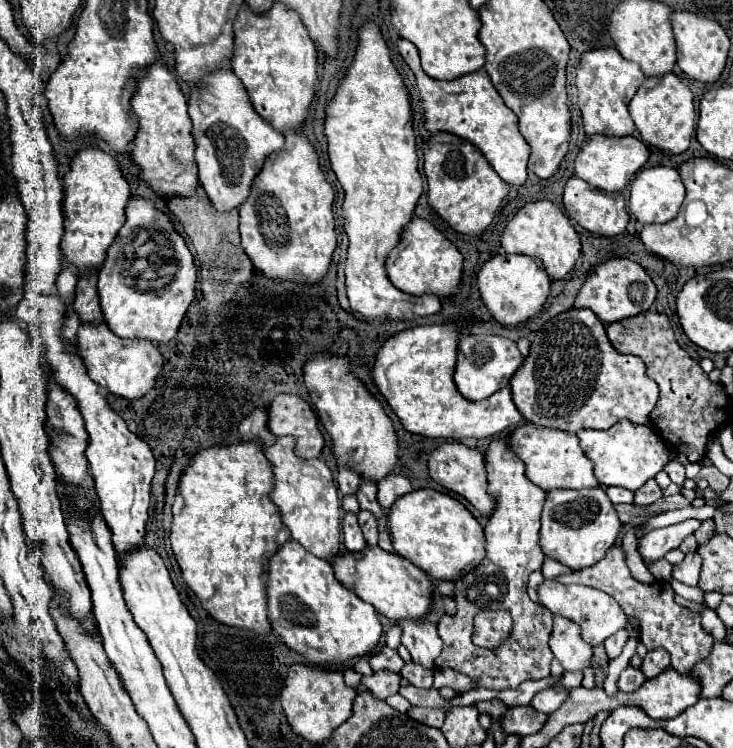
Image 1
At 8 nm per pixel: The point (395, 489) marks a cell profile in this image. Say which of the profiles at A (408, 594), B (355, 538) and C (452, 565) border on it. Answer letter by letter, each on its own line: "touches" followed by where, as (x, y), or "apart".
A: apart
B: apart
C: touches (398, 498)

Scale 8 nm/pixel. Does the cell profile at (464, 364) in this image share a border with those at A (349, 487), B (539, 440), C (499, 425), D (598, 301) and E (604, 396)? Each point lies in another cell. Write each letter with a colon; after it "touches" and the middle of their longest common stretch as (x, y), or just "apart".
A: apart
B: apart
C: touches (456, 386)
D: apart
E: touches (516, 371)

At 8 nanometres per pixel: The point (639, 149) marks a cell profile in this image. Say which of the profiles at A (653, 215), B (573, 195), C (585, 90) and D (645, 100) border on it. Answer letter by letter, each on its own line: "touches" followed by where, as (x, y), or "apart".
A: touches (636, 174)
B: touches (594, 185)
C: touches (612, 135)
D: touches (642, 140)

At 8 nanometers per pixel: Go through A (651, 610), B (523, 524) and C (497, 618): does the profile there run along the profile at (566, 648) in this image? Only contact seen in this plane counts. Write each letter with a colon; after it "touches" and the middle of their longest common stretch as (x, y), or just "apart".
A: apart
B: touches (549, 639)
C: apart

